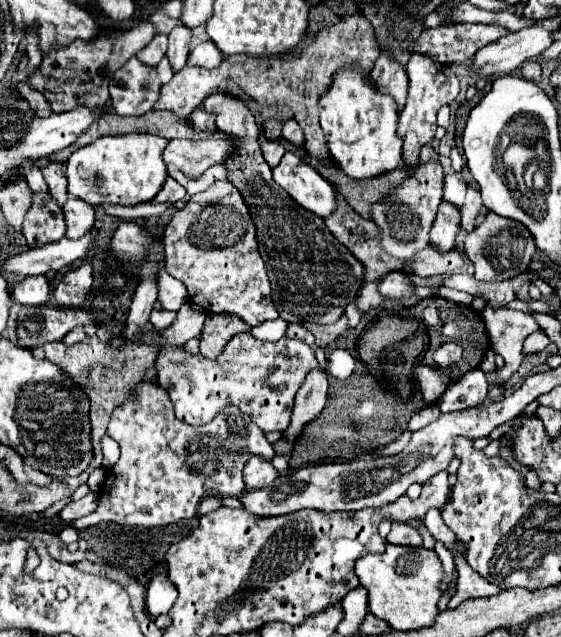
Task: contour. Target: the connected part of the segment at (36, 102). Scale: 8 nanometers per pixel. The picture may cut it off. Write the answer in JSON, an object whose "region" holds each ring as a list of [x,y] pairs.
{"region":[[[21,82],[21,84],[17,86],[17,90],[19,90],[19,94],[23,94],[23,98],[27,98],[27,100],[29,100],[29,104],[31,104],[31,108],[35,110],[35,114],[37,114],[37,116],[47,118],[47,116],[51,116],[51,114],[53,114],[51,104],[45,100],[45,96],[43,96],[43,94],[37,94],[35,90],[31,90],[25,82]]]}

